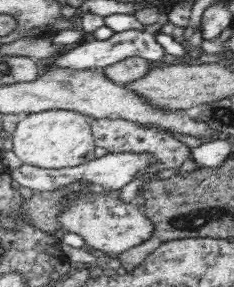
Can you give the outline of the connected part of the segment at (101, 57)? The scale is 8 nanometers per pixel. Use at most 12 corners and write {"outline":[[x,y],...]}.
{"outline":[[129,29],[85,39],[49,67],[105,68],[132,56],[159,61],[155,32]]}

